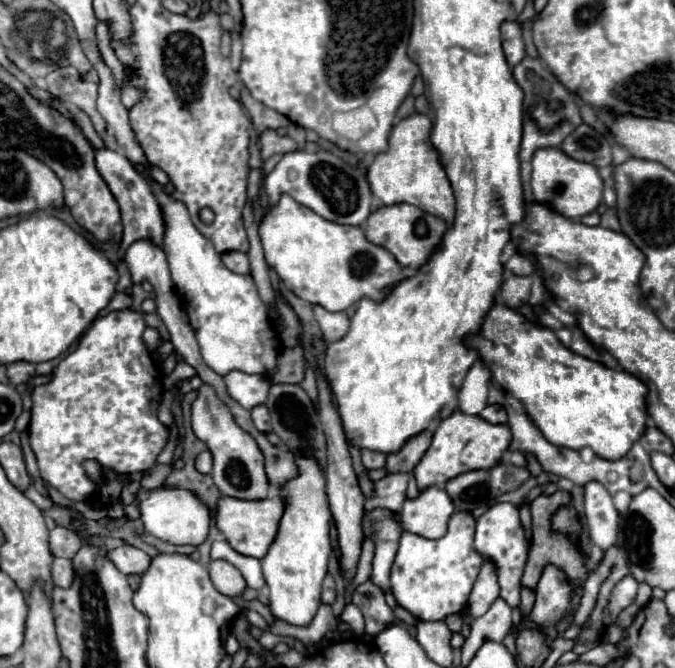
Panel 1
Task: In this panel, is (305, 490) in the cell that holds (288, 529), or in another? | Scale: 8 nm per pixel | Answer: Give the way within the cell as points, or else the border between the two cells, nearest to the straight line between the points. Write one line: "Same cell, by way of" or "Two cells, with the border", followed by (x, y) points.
Same cell, by way of (288, 526)

